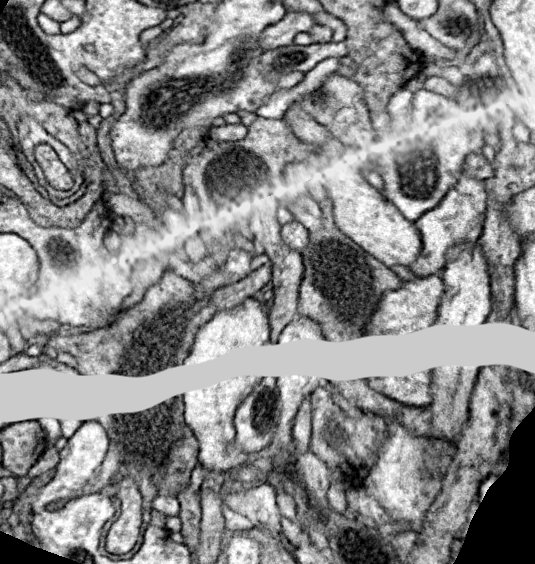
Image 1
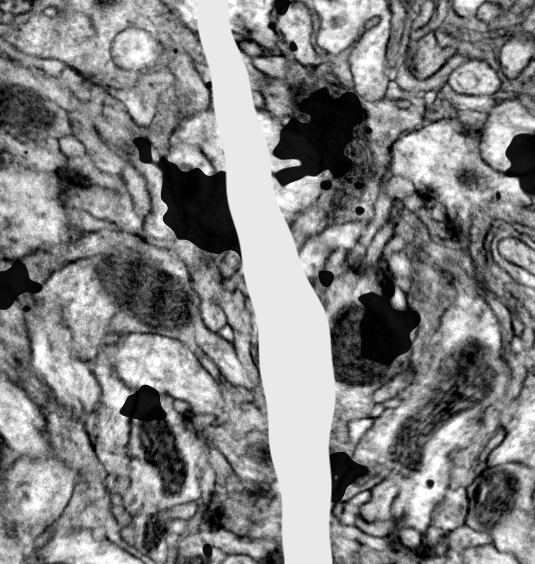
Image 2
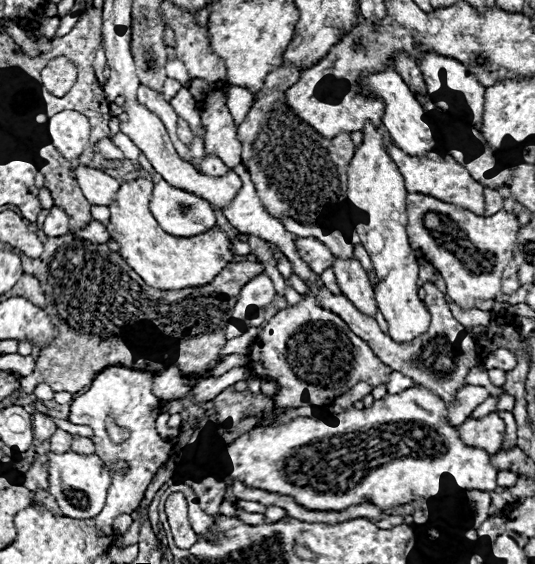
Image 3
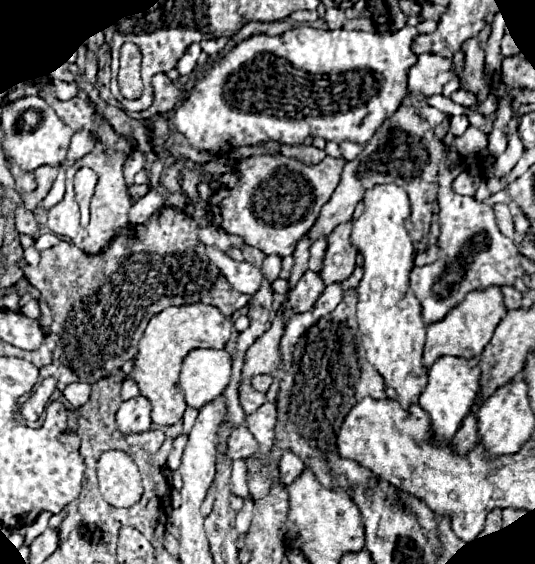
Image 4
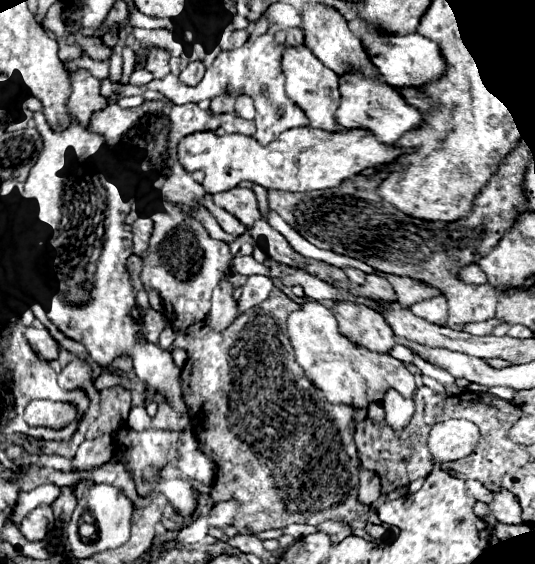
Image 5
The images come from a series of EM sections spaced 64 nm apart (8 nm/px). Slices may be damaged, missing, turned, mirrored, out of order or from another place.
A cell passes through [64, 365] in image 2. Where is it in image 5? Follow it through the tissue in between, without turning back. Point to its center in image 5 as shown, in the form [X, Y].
[367, 102]

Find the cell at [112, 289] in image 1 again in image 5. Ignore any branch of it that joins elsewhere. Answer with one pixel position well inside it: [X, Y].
[71, 242]

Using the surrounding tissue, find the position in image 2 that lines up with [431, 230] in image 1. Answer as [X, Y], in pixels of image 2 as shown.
[121, 395]

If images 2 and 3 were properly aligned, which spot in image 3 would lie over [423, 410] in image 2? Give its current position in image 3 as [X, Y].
[370, 437]

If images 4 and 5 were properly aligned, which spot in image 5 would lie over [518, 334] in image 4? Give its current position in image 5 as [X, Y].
[329, 41]

